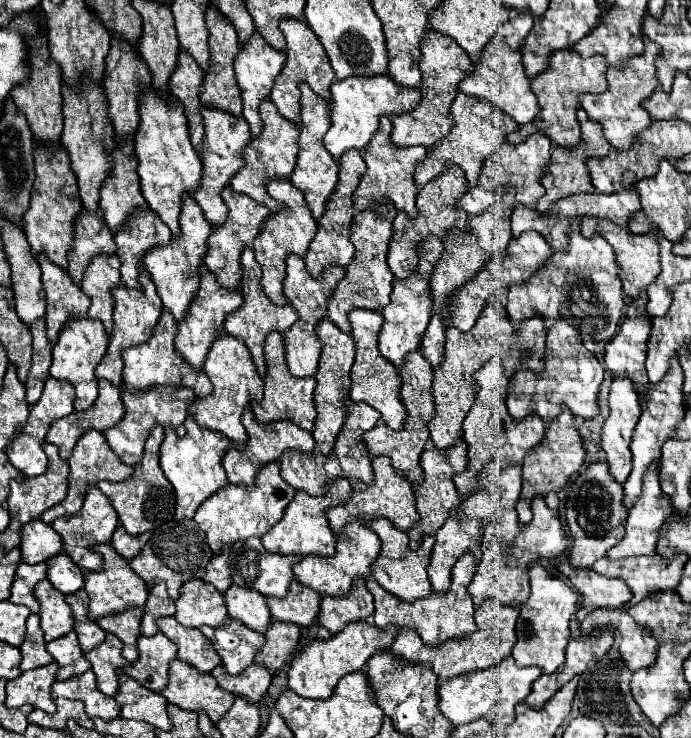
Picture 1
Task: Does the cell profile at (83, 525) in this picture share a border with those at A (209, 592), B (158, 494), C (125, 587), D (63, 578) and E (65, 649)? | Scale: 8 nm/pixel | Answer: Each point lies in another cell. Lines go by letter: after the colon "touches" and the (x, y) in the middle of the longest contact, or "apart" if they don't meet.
A: apart
B: touches (110, 502)
C: touches (99, 554)
D: touches (72, 560)
E: apart

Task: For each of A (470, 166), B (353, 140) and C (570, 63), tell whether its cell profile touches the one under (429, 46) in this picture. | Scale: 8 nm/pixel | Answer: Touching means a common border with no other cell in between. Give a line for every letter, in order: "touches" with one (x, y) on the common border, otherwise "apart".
A: touches (450, 119)
B: touches (411, 109)
C: apart

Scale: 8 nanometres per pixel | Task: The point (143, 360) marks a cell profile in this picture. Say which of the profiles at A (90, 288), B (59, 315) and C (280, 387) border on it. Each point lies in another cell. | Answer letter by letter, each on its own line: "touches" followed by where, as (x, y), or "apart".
A: apart
B: apart
C: apart

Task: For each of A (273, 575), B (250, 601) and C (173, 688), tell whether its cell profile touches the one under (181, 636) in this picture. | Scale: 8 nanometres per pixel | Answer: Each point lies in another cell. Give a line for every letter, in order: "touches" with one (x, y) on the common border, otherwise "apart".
A: apart
B: apart
C: touches (194, 666)

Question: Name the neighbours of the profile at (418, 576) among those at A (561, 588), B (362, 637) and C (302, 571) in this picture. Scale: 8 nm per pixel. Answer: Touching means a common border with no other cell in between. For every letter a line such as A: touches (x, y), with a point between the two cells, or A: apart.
A: apart
B: apart
C: touches (378, 550)

